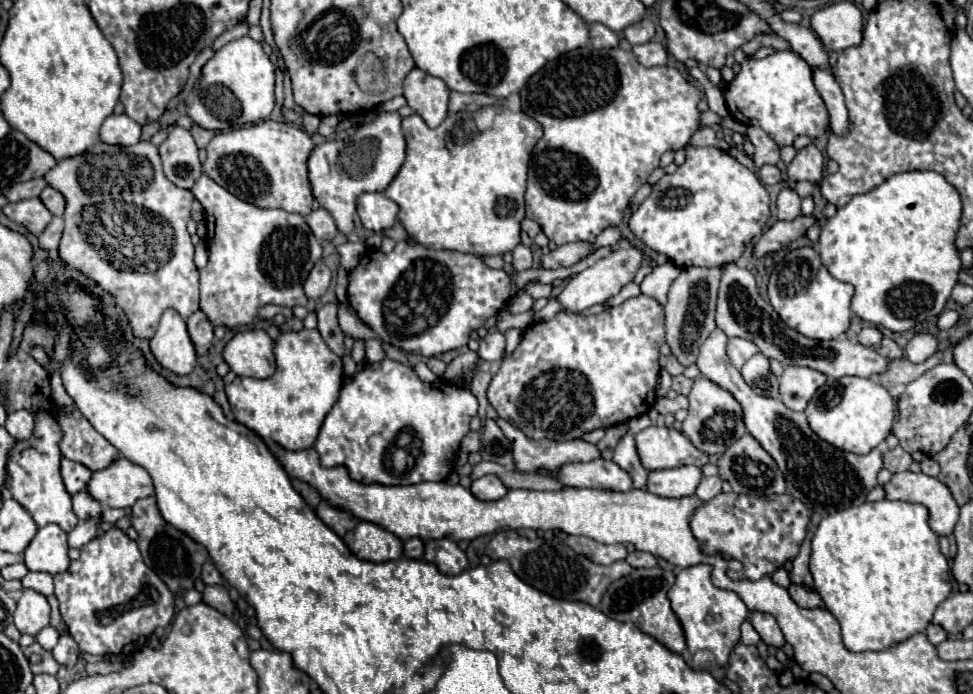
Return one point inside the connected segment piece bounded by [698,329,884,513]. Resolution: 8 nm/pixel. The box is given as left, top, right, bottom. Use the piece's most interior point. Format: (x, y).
(823, 477)

